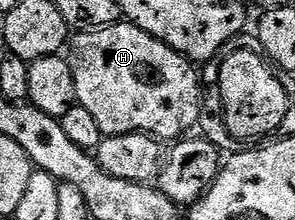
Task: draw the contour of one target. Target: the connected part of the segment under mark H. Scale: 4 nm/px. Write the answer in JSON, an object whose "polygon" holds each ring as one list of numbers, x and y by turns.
{"polygon":[[120,22,108,28,83,30,70,45,69,63,73,70,75,98,78,104,85,106,97,126,101,126,104,136,120,136,130,132,145,132,160,141,178,141,186,137,187,132,199,122,200,105,203,103,204,89,196,65,180,52,174,52,165,42,153,38,136,24]]}

